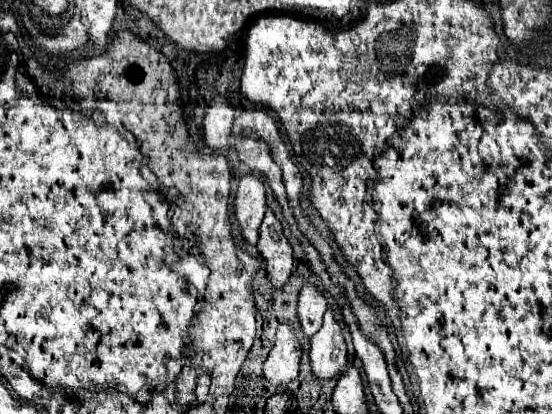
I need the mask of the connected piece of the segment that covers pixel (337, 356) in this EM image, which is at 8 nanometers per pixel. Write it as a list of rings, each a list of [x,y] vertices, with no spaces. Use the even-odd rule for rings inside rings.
[[[328,310],[324,314],[324,326],[310,338],[310,368],[324,386],[330,378],[336,378],[346,366],[346,342],[340,324]]]

